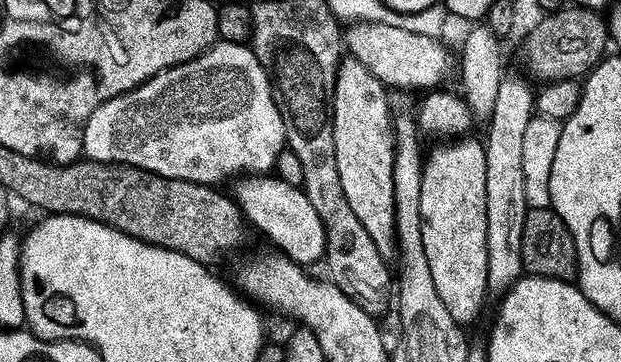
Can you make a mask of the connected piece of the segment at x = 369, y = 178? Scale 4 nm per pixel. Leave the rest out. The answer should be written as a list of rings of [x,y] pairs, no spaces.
[[[346,56],[339,62],[338,74],[334,78],[332,113],[334,116],[336,168],[340,171],[340,188],[344,188],[344,200],[348,200],[348,208],[352,208],[352,212],[356,212],[356,220],[360,220],[360,224],[364,224],[364,228],[368,228],[368,236],[372,236],[372,240],[380,253],[383,256],[389,255],[389,250],[394,246],[394,230],[396,231],[396,211],[394,208],[394,119],[392,117],[391,95],[388,93],[387,87],[383,86],[380,80],[376,80],[376,76],[372,76],[372,72],[368,72],[368,68],[364,68],[364,64],[360,64],[360,60]]]

